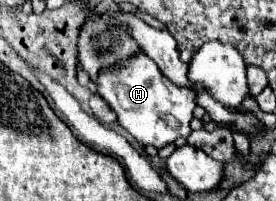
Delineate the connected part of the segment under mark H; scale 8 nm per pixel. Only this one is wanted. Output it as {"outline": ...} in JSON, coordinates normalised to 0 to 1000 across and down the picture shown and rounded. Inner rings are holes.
{"outline":[[[475,274],[475,294],[438,303],[431,323],[402,323],[388,343],[359,353],[359,383],[344,403],[351,473],[388,502],[388,522],[417,552],[424,612],[467,652],[504,711],[518,721],[554,721],[569,741],[627,711],[649,682],[678,682],[692,662],[692,592],[699,592],[699,542],[707,522],[707,453],[685,433],[649,433],[591,363],[576,363],[576,333],[562,303],[547,303],[533,274]],[[598,572],[627,572],[656,632],[641,652],[612,642],[598,612]]]}

